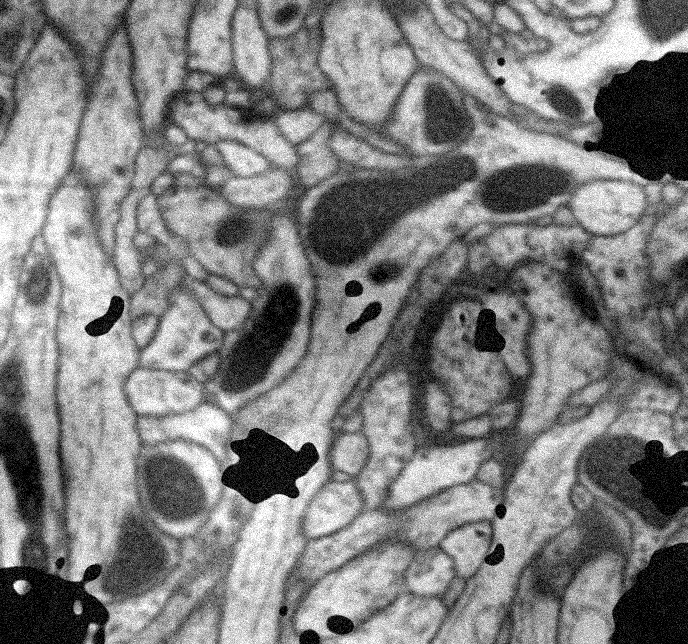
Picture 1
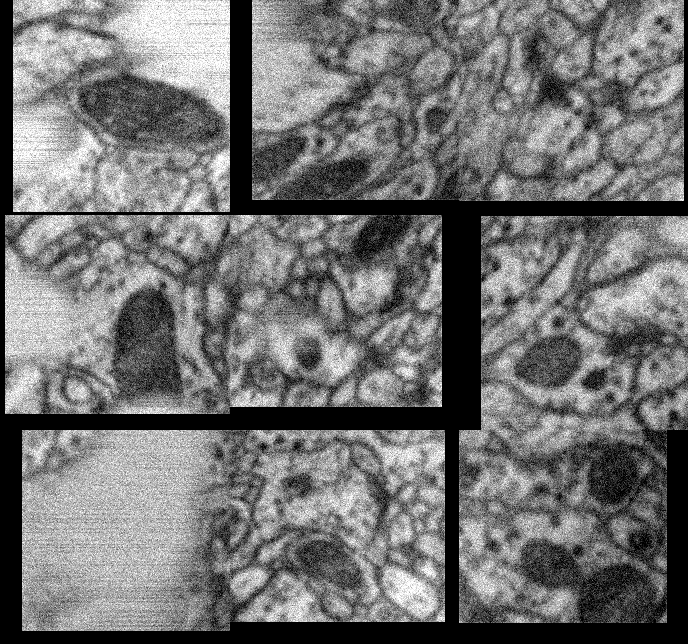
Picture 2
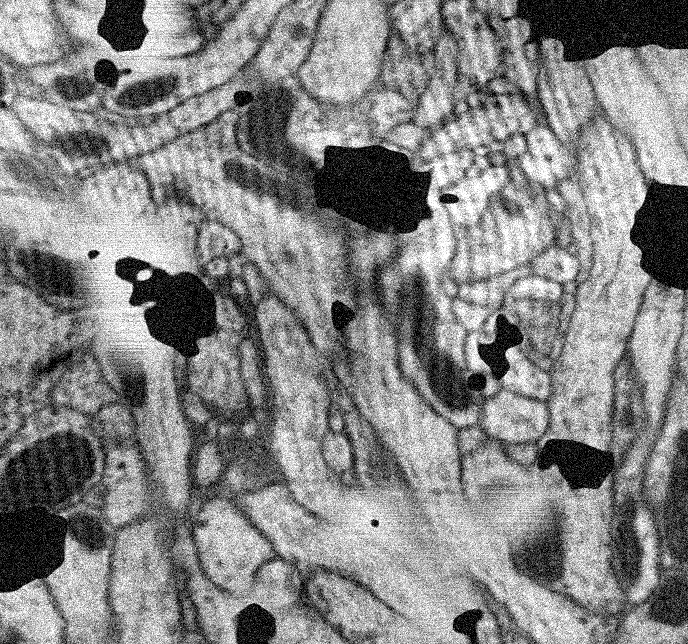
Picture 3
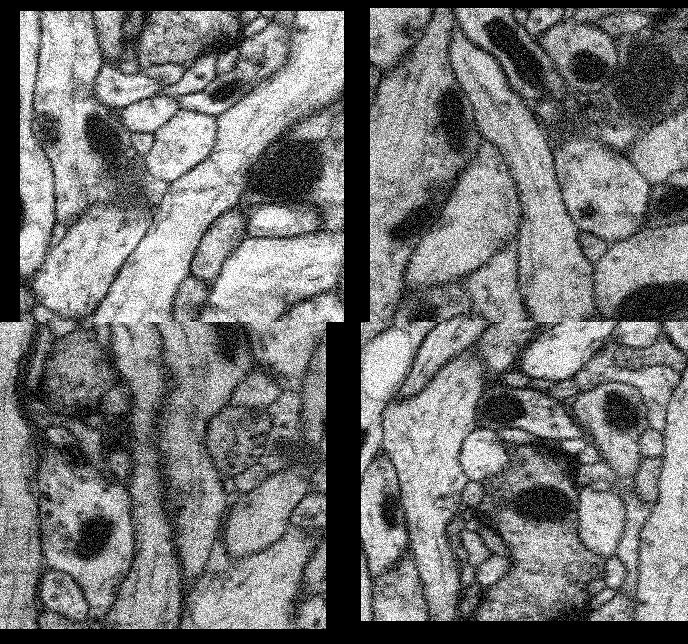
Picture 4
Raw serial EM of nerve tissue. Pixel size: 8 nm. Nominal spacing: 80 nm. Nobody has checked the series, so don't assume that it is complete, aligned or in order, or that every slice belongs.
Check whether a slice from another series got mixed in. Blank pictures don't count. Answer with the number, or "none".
2

